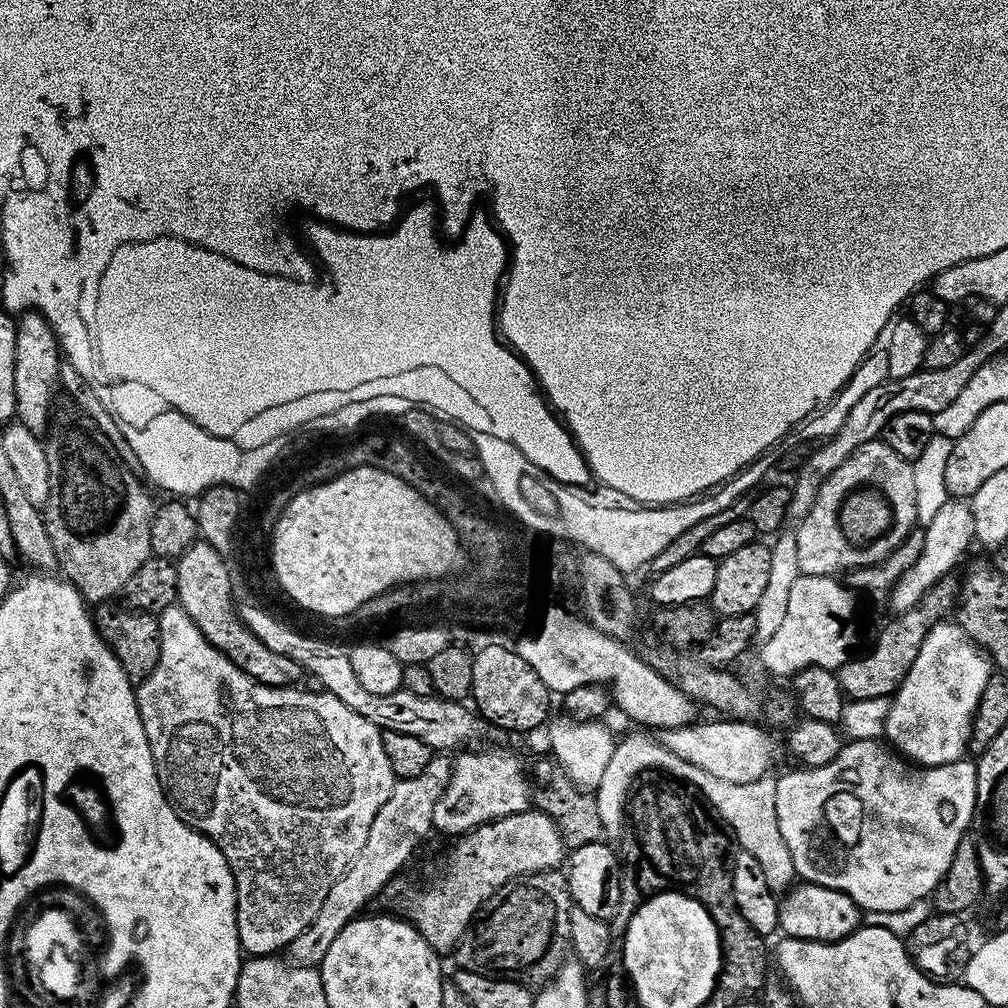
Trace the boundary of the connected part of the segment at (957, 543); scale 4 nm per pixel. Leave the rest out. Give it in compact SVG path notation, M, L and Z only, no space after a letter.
M950 498L942 504L941 509L924 526L923 550L918 556L918 562L910 570L896 580L888 595L893 613L900 615L912 609L937 583L947 577L962 554L967 550L968 544L975 539L974 518L971 505L958 498Z

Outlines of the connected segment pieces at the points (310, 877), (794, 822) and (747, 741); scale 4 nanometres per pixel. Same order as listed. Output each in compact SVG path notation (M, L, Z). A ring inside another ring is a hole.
M173 606L159 613L160 621L160 653L158 666L146 679L139 681L136 688L136 705L142 718L142 726L146 730L146 742L150 742L150 754L154 754L154 766L164 791L164 797L170 806L182 818L186 826L201 832L212 839L213 844L222 850L230 870L234 874L236 887L236 925L241 949L249 957L271 956L287 949L307 927L314 922L315 915L322 907L330 886L334 886L338 878L350 866L358 855L358 850L369 837L370 826L377 817L378 810L385 805L397 782L394 770L390 770L390 758L386 758L386 750L382 746L382 729L374 722L362 718L346 702L338 702L329 692L299 692L299 687L271 688L259 684L250 678L226 654L222 654L204 637L202 630L194 626L183 608Z
M879 739L852 740L841 747L839 754L826 766L817 768L801 767L800 772L788 772L776 780L776 810L778 812L778 830L786 838L790 858L794 858L794 870L801 881L828 887L834 891L844 892L864 912L898 911L910 906L919 899L931 897L940 880L950 868L954 850L958 842L969 831L972 818L976 814L976 764L971 759L956 760L953 764L943 764L933 768L913 766L905 762L895 751L883 748Z
M740 718L716 719L720 720L712 720L709 724L693 722L684 725L683 728L665 728L658 736L660 745L666 750L670 750L670 754L674 754L677 761L683 762L685 765L698 766L698 770L706 770L706 774L714 774L714 778L722 778L722 782L741 784L742 782L761 780L763 776L769 775L768 767L772 764L771 738L766 733L760 732L758 727L748 724L752 722L745 722Z

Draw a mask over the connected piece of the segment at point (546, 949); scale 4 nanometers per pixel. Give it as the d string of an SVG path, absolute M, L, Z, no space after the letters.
M563 871L531 872L502 886L484 903L454 953L456 968L474 974L498 976L536 990L548 983L565 963L570 945L572 896Z

